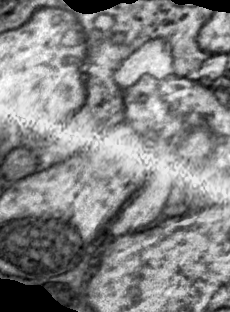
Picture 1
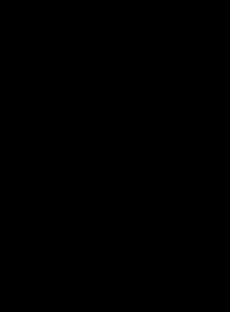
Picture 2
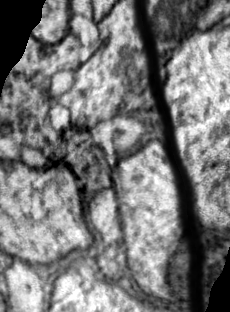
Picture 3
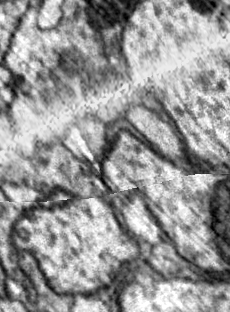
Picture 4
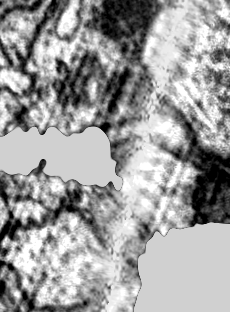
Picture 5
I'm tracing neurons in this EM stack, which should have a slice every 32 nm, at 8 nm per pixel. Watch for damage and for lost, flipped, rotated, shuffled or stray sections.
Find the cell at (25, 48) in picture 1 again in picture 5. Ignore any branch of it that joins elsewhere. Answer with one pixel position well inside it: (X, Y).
(60, 265)

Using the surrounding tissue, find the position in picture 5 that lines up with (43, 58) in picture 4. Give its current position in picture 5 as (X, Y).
(60, 64)

